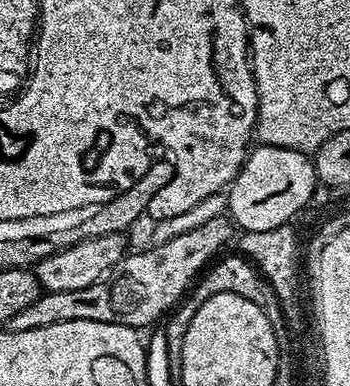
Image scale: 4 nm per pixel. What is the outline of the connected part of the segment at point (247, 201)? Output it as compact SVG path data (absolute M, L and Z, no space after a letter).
M259 143L257 147L242 163L241 173L234 177L234 193L228 196L229 219L242 232L272 230L275 224L290 224L293 216L313 198L316 185L314 161L307 153L288 150L281 144Z

